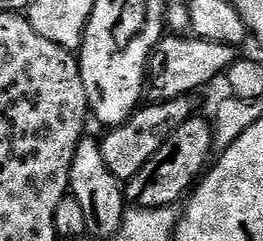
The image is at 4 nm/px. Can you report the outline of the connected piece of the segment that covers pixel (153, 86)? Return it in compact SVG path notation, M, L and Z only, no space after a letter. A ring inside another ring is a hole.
M166 33L154 47L146 65L144 95L150 103L163 103L190 95L201 87L206 87L214 78L225 76L226 71L240 58L239 48L220 45L216 41L204 41L197 37L181 39L181 34ZM174 34L174 35L170 35Z

